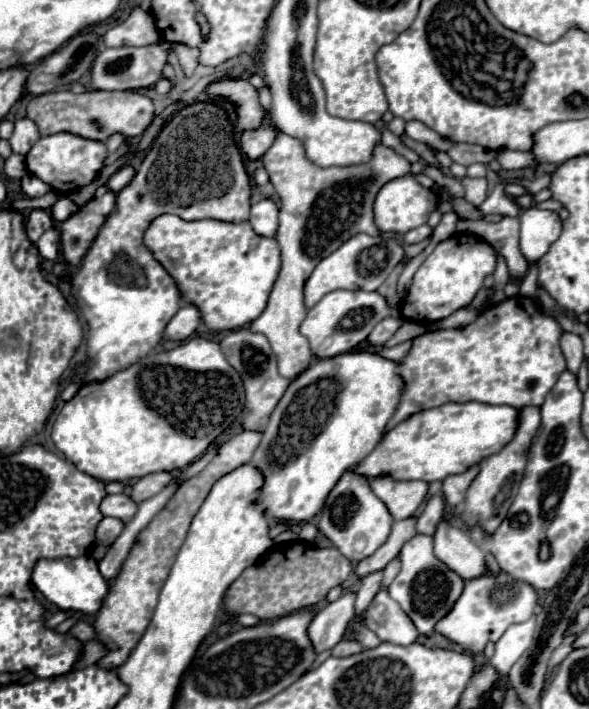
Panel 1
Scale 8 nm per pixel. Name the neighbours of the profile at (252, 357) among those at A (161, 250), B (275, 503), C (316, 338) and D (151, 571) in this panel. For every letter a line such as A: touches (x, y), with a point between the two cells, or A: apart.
A: touches (236, 329)
B: touches (275, 405)
C: apart
D: touches (251, 429)

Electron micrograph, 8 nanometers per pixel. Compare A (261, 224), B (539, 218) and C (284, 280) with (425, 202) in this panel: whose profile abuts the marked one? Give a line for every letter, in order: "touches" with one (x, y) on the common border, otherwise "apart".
A: apart
B: apart
C: touches (376, 196)

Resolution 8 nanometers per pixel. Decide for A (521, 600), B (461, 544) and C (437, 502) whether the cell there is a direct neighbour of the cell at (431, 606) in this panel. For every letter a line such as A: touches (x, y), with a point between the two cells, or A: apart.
A: touches (451, 609)
B: touches (444, 563)
C: touches (424, 534)

